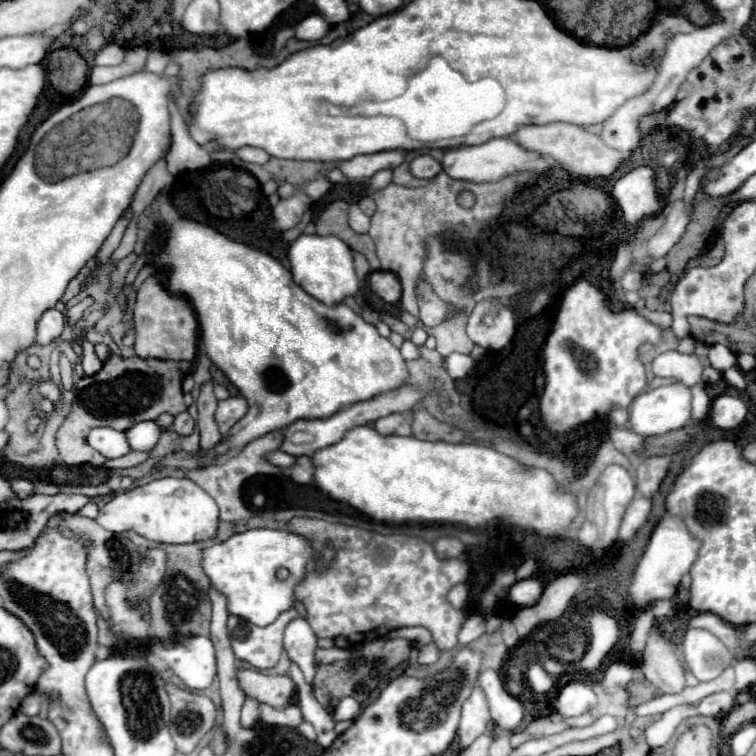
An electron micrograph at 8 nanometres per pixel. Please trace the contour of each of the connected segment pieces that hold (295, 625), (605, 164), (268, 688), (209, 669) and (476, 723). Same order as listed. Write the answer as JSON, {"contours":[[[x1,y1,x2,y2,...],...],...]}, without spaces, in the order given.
{"contours":[[[294,618,286,626,284,648,288,652,288,658,292,662,296,662,300,666,300,670,304,672,306,682,312,682,314,674,316,674,316,664,314,664,316,636,304,618]],[[546,124,546,126,522,126,514,134,510,134,516,144,520,144,526,150,538,152,542,156,550,156,556,162,560,162,568,172,576,176,602,176,608,178,616,172,616,168,622,162,622,154,614,148,608,148,604,140,596,134,590,134,588,130,574,126,574,124]],[[252,668,238,670,238,686,246,696,270,704,274,708,284,708,290,702,290,696,294,694,296,688,288,674,272,676,256,672]],[[194,636,184,644,164,648,160,658,190,690,206,690,216,676,214,644,208,636]],[[474,688,472,696,462,706,462,720,458,726,456,750,458,752,466,750,478,736,482,736,486,732,488,722,490,722,490,712,488,712,484,692,480,688]]]}

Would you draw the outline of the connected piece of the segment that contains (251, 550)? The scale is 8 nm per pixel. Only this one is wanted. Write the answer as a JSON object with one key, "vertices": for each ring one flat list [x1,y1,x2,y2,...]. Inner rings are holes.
{"vertices":[[246,530,234,534,224,542,216,542,202,552,202,572,210,578,210,584,226,596,228,612,248,620,254,626,272,624,284,610,294,606,294,586,304,578,308,560,316,558,318,570,326,568,334,558,334,550,326,548,316,552,308,540,288,530],[288,568,290,578,278,580,276,570]]}

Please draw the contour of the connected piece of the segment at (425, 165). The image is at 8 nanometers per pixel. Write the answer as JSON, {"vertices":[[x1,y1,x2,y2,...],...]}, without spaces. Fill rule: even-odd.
{"vertices":[[422,154,422,156,416,156,412,160,410,170,412,170,412,174,416,178,432,178,432,176,436,176,436,174,442,172,442,164,436,158,432,158,428,154]]}

